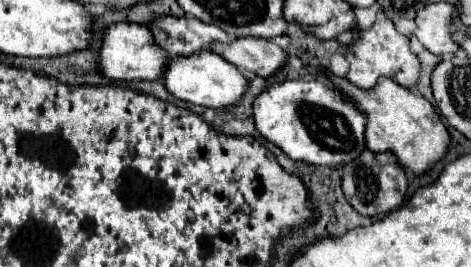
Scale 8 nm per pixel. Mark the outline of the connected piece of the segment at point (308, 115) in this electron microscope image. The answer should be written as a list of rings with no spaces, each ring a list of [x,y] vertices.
[[[284,80],[284,82],[270,82],[254,100],[252,104],[252,114],[256,122],[256,130],[272,144],[282,148],[292,160],[302,160],[308,164],[318,164],[318,166],[332,166],[338,168],[340,164],[346,164],[348,160],[356,160],[360,152],[366,148],[364,146],[364,116],[346,102],[340,92],[334,88],[318,82],[318,80]]]

